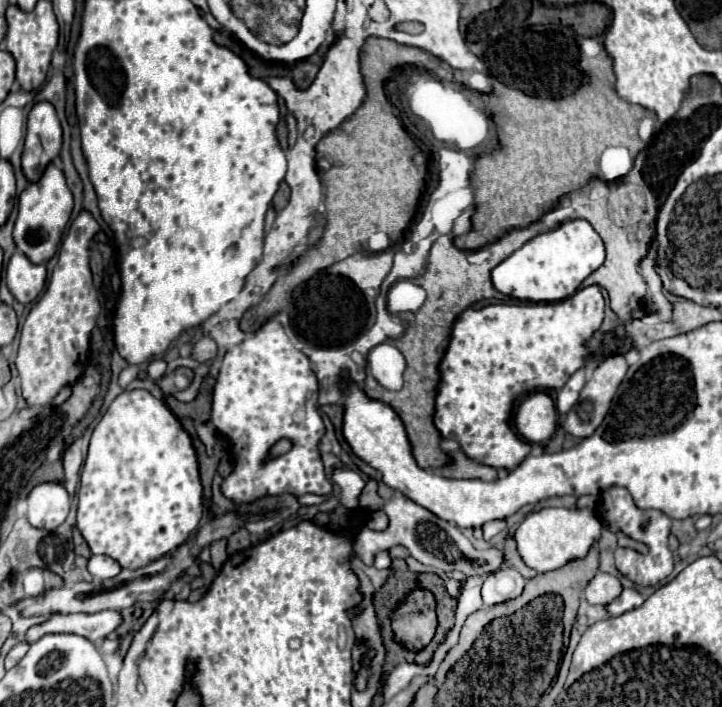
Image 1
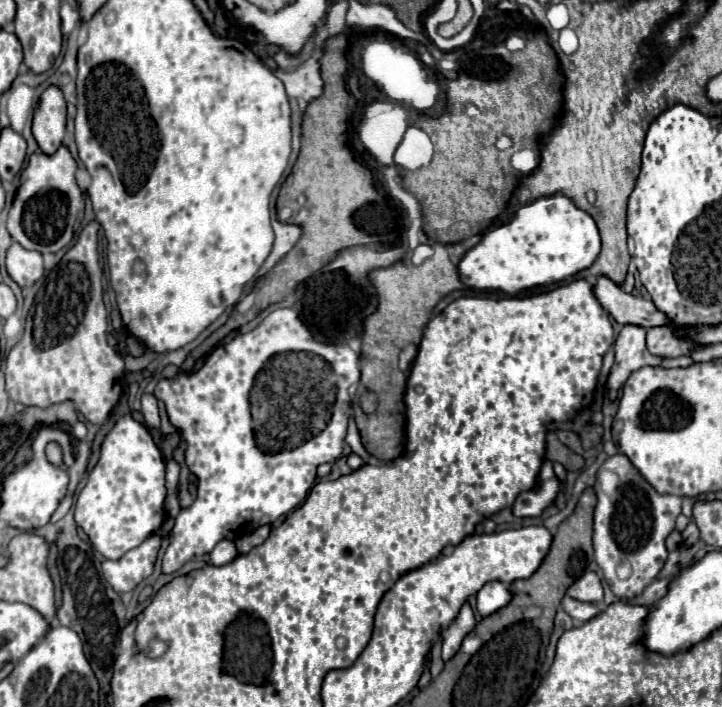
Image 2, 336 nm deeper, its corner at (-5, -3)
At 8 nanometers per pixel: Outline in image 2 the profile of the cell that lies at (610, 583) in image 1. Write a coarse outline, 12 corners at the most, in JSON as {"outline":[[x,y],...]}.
{"outline":[[586,571],[566,595],[584,603],[600,603],[602,583]]}

